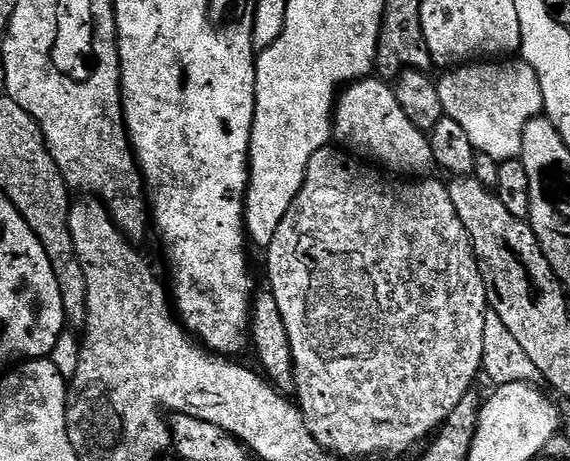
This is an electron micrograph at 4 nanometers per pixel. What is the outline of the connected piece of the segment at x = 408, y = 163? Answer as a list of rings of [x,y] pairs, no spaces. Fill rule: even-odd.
[[[378,76],[363,78],[360,82],[349,83],[339,93],[332,111],[333,141],[343,151],[383,171],[395,170],[398,176],[429,175],[426,173],[430,169],[433,171],[436,163],[427,135],[418,130],[408,116],[404,116],[393,85],[386,83],[385,86],[381,81],[385,82]]]

